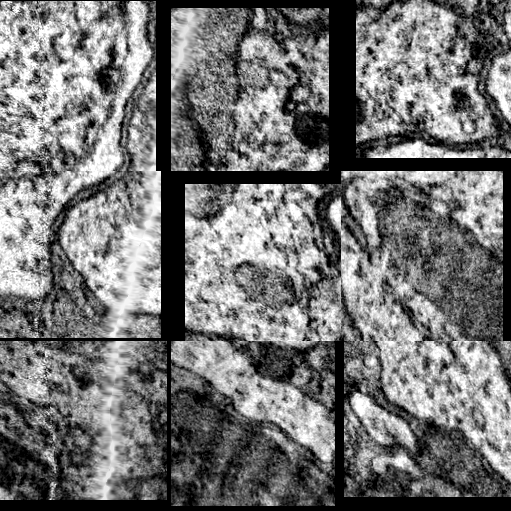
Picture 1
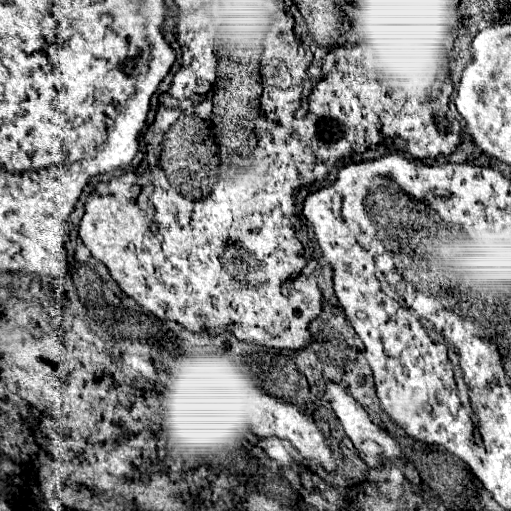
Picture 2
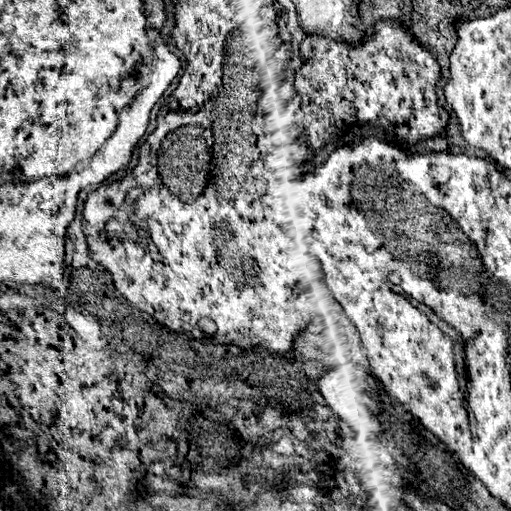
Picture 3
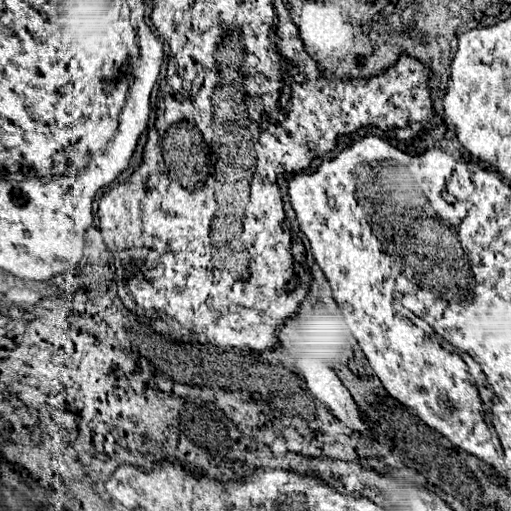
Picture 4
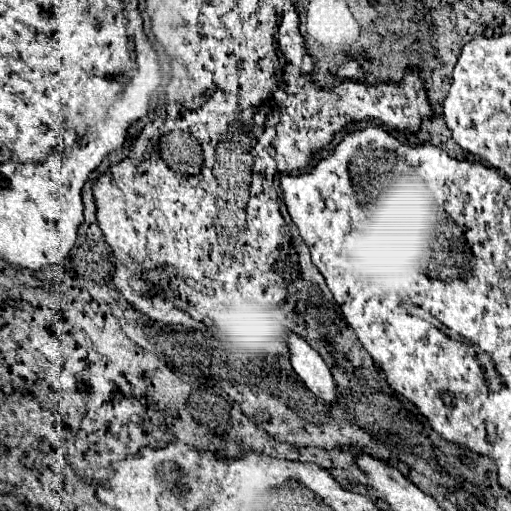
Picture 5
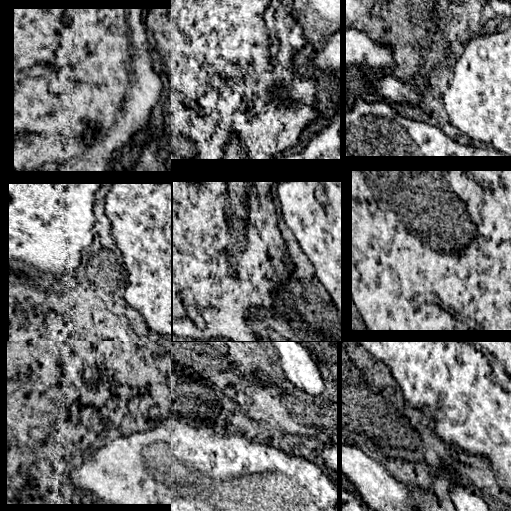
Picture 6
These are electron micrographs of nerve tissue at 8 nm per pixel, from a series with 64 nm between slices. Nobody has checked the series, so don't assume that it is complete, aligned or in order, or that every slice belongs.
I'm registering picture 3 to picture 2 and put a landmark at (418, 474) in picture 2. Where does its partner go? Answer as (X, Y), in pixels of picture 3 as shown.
(412, 466)

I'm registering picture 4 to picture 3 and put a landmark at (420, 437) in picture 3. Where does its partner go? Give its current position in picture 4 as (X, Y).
(438, 450)

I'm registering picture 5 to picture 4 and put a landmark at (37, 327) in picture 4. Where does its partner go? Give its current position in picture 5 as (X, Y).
(28, 324)

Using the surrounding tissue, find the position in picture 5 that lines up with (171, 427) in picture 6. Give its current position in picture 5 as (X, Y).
(185, 432)

